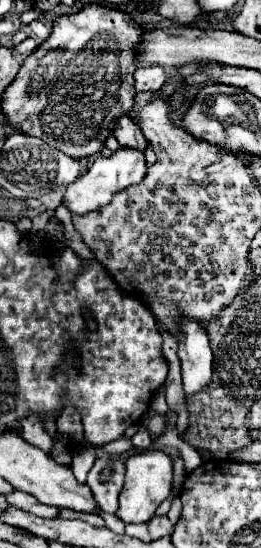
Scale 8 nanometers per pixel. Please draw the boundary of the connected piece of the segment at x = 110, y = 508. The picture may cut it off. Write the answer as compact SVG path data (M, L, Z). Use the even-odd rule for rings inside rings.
M99 456L87 476L87 484L97 498L101 510L115 514L119 508L119 494L123 490L125 464L117 456Z

